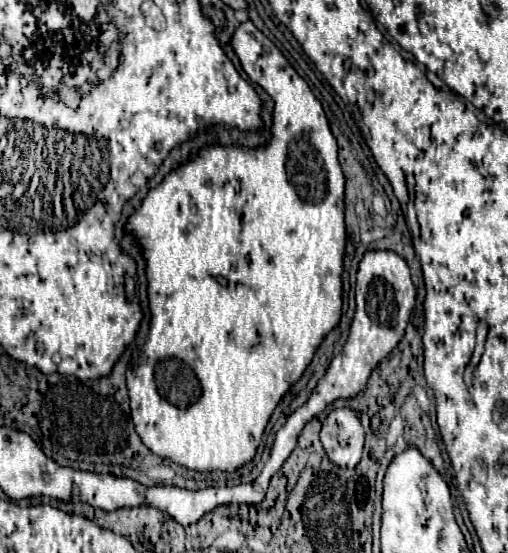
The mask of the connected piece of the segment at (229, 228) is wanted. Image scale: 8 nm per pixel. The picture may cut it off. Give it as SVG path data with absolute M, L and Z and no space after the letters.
M250 21L242 23L236 33L232 35L232 49L236 51L238 59L240 59L240 65L242 69L246 71L246 75L258 83L274 101L274 111L272 111L272 127L270 127L270 141L268 145L264 147L240 147L240 145L212 145L212 147L202 147L194 157L190 157L184 165L172 169L164 181L156 187L156 189L150 189L148 195L144 197L142 205L132 213L132 217L128 219L124 231L128 235L132 235L136 239L136 245L142 249L142 257L146 261L146 279L148 279L148 303L150 303L150 329L148 329L148 335L146 335L146 341L144 341L144 363L136 365L132 371L129 371L129 367L126 370L126 387L128 387L128 395L130 398L130 409L131 419L136 425L136 433L140 435L142 443L152 451L156 453L158 457L164 457L164 459L170 459L182 467L188 467L188 469L196 469L196 471L234 471L238 467L242 467L244 463L248 463L254 453L256 453L256 447L260 445L260 439L262 439L262 433L264 433L264 427L274 411L274 407L278 405L278 401L282 399L282 395L290 389L292 383L296 383L300 379L300 375L304 373L304 369L308 367L308 363L312 361L318 345L322 343L322 339L326 337L328 331L332 331L336 327L336 323L340 321L340 311L342 311L342 257L344 257L344 245L346 245L346 229L344 229L344 175L342 175L342 169L340 169L340 163L338 163L338 145L336 145L336 139L334 135L330 133L330 127L328 127L328 119L324 115L324 109L320 105L320 101L314 97L314 93L310 91L308 83L294 71L294 67L286 61L286 57L280 53L280 49L262 33L258 31Z

